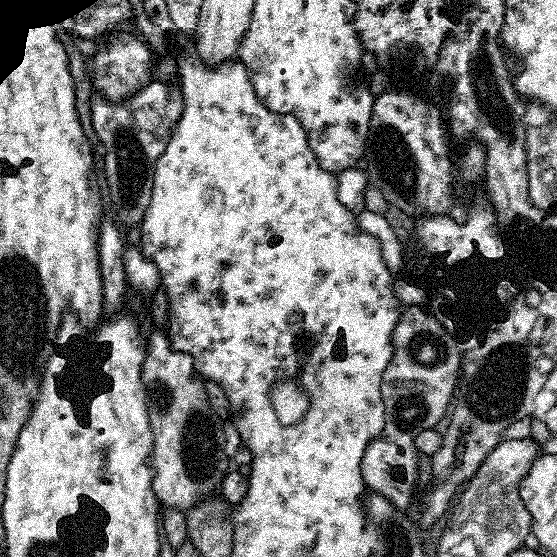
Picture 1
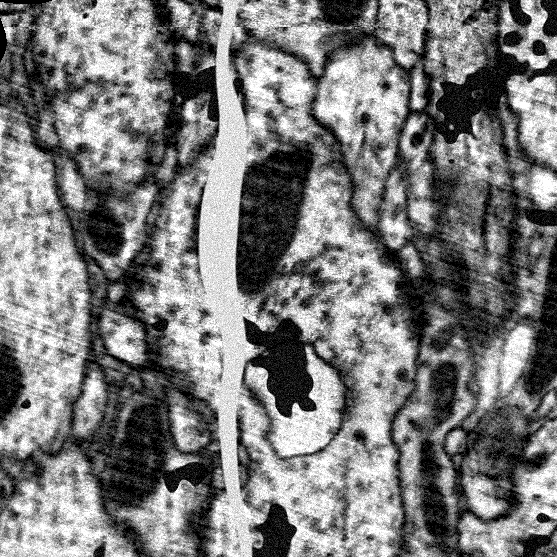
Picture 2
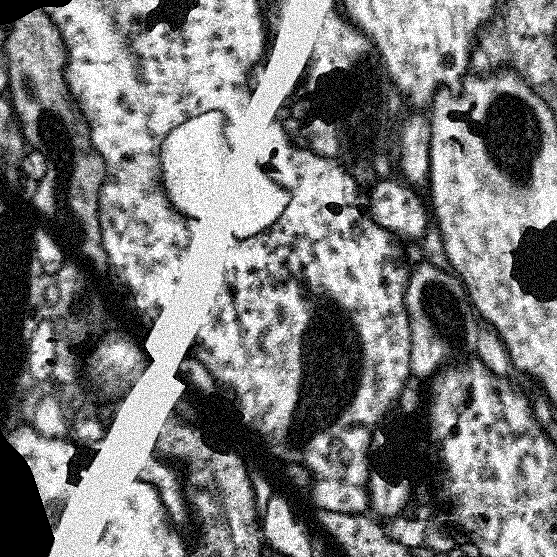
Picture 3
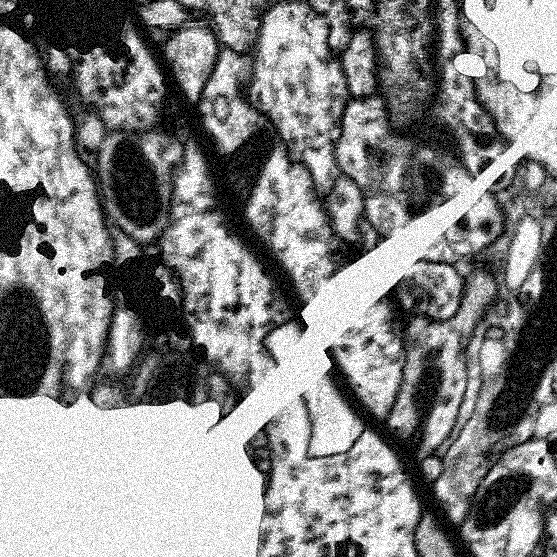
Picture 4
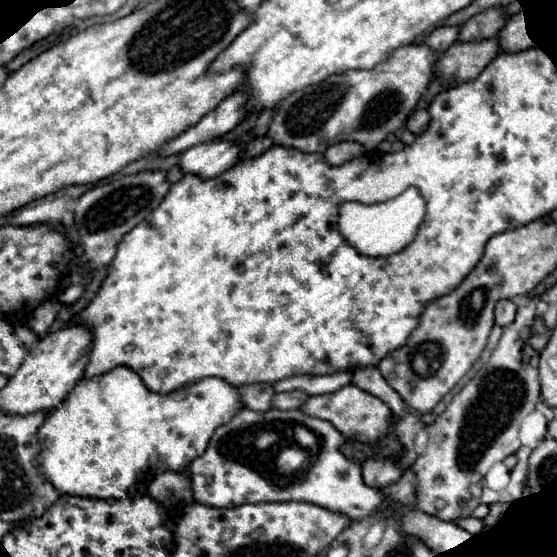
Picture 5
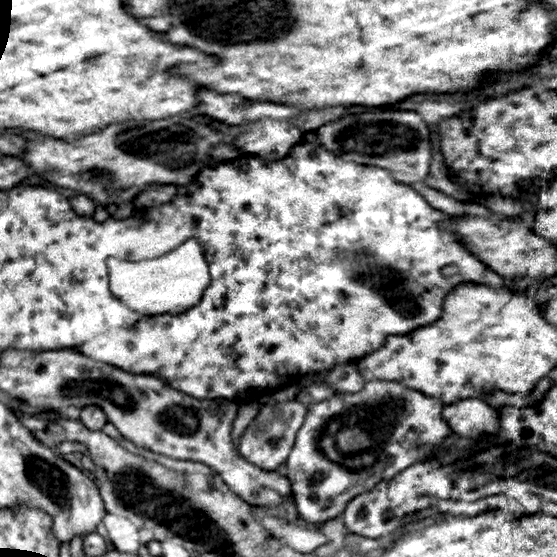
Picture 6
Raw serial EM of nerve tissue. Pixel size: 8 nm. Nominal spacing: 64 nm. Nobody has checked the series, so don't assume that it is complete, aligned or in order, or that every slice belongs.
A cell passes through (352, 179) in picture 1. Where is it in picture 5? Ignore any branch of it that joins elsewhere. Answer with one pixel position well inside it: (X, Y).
(259, 397)

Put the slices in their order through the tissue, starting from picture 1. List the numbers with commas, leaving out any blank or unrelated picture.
1, 5, 6, 4, 3, 2

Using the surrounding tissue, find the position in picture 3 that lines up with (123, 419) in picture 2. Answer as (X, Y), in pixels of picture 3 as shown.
(380, 122)

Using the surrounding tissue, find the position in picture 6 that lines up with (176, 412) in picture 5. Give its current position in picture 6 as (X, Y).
(431, 348)

